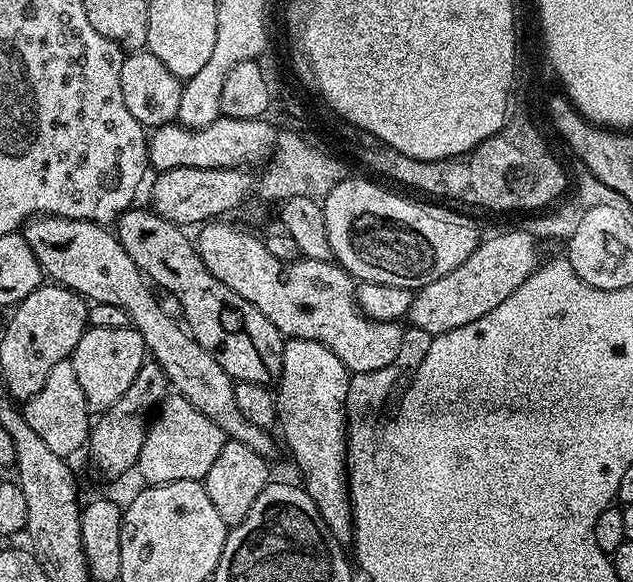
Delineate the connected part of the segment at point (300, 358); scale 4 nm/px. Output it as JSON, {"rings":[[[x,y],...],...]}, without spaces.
{"rings":[[[289,338],[284,343],[282,356],[282,372],[275,387],[276,421],[278,430],[284,433],[284,442],[300,469],[304,491],[314,500],[322,520],[326,520],[326,528],[336,537],[341,546],[353,545],[352,532],[352,496],[348,491],[348,379],[350,371],[322,344],[314,340]]]}

